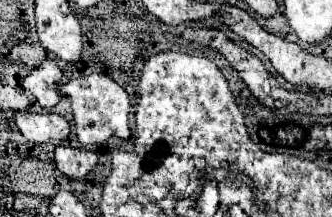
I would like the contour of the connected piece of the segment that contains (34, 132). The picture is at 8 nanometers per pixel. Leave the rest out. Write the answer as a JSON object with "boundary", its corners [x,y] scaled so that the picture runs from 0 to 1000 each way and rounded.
{"boundary":[[[48,516],[48,581],[90,654],[193,654],[211,618],[211,571],[175,525]]]}

